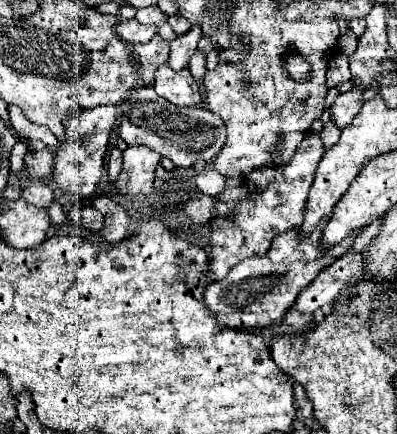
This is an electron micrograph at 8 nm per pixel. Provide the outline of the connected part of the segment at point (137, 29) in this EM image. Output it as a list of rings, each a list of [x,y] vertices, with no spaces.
[[[123,20],[117,24],[115,30],[117,30],[119,38],[123,38],[125,42],[145,44],[153,38],[153,34],[157,32],[157,26],[145,26],[145,24],[139,24],[137,20]]]

